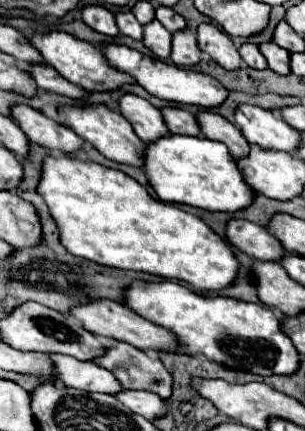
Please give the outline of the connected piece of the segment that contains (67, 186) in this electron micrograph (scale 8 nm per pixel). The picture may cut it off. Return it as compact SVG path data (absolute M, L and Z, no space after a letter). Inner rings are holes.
M47 155L43 157L37 193L47 203L49 213L57 223L59 239L71 255L109 267L143 271L165 279L187 281L199 291L219 291L231 285L237 275L239 263L223 237L211 231L211 227L207 227L199 217L179 209L177 205L153 199L145 187L141 187L135 179L131 179L119 169L109 169L95 161L81 161L71 155Z

